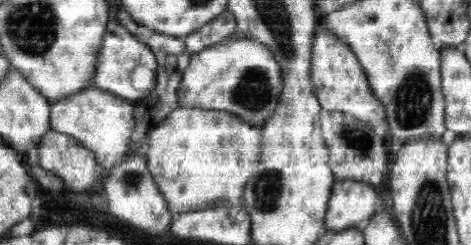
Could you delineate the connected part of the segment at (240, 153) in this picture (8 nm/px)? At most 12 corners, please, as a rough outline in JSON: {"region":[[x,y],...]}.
{"region":[[178,106],[143,151],[169,212],[245,199],[259,128]]}

